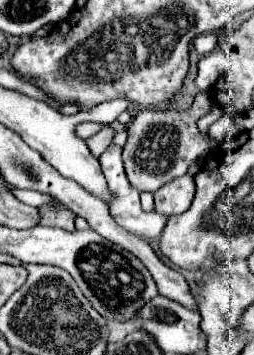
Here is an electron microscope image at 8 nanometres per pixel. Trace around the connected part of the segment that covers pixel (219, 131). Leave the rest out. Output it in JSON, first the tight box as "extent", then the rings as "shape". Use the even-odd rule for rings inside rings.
{"extent":[210,114,236,140],"shape":[[[224,114],[222,118],[218,118],[218,120],[210,126],[210,136],[212,136],[214,140],[224,140],[226,134],[228,134],[230,130],[234,130],[234,128],[236,128],[236,124],[234,124],[232,116],[230,116],[230,114]]]}

